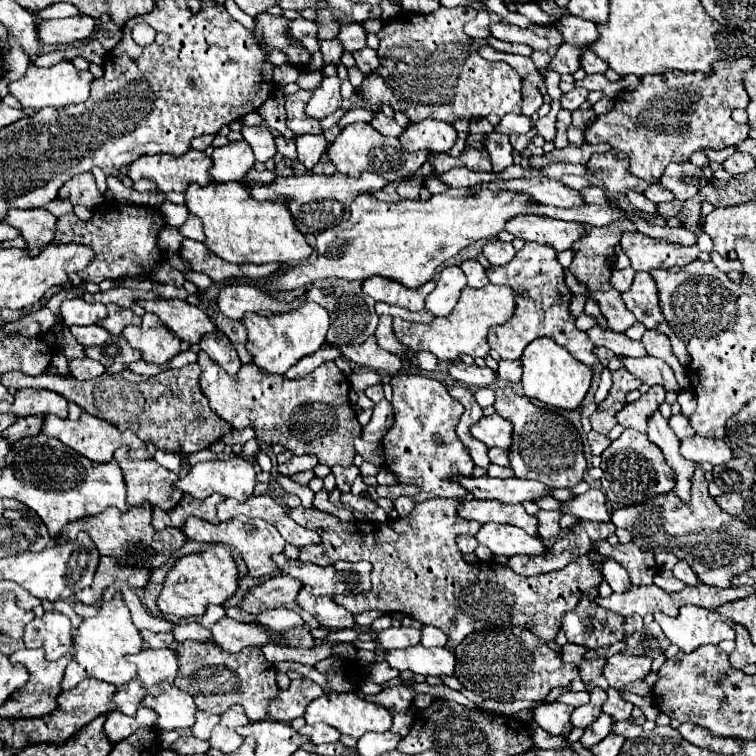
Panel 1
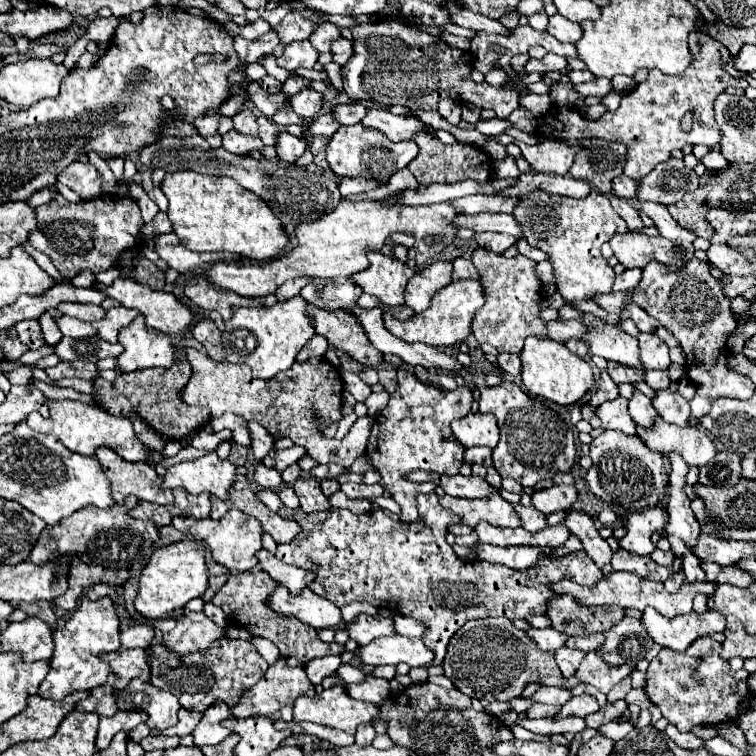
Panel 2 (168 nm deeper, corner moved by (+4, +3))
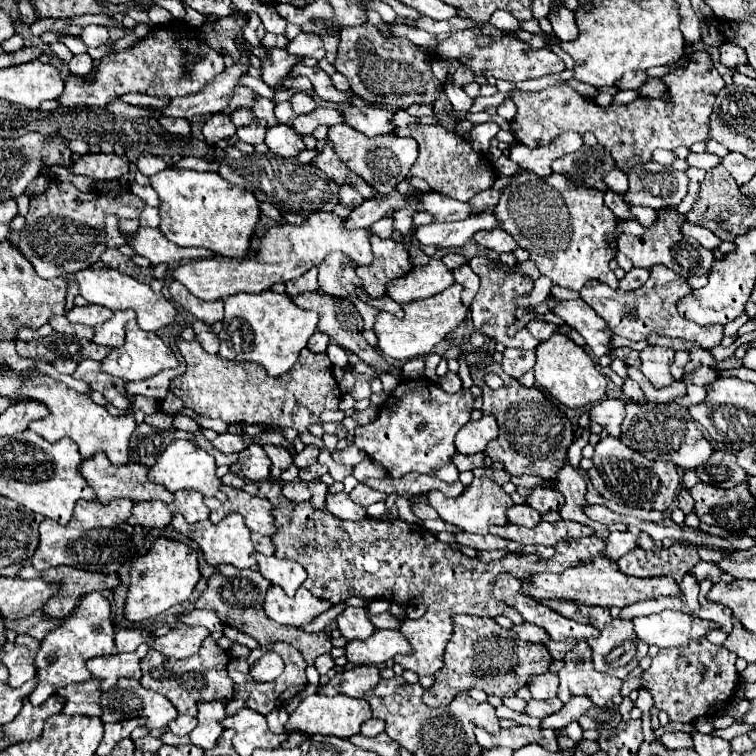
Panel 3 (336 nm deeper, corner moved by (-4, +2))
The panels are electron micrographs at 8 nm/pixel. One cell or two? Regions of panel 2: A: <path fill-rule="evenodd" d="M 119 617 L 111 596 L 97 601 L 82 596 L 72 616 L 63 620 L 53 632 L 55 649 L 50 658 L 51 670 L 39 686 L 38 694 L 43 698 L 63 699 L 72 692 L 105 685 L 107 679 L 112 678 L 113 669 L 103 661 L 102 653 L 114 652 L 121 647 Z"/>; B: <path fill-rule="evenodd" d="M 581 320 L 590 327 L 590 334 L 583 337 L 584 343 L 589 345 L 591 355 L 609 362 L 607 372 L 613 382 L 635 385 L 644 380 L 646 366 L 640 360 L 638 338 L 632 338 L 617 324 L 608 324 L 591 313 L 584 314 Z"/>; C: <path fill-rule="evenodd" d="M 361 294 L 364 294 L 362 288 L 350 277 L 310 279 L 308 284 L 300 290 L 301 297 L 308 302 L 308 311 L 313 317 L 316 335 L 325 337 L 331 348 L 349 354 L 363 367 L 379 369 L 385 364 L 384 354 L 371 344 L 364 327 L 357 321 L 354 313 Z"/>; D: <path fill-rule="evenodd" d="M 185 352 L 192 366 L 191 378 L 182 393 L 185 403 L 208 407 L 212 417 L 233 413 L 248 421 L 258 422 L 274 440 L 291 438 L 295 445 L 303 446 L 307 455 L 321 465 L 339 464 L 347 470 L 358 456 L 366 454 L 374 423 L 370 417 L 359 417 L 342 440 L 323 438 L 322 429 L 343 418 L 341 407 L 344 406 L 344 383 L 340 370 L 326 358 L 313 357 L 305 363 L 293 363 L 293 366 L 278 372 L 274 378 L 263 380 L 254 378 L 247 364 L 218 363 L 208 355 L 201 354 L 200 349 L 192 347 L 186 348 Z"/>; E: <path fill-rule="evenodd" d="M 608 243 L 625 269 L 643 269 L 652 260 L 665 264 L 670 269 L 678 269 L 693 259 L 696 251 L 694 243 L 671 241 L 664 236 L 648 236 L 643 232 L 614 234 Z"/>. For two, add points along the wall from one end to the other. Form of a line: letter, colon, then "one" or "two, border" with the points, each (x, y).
A: one
B: two, border (609, 362), (614, 361), (627, 365), (643, 373)
C: two, border (308, 305), (311, 304), (330, 310), (343, 309), (347, 313), (354, 314)
D: one
E: one

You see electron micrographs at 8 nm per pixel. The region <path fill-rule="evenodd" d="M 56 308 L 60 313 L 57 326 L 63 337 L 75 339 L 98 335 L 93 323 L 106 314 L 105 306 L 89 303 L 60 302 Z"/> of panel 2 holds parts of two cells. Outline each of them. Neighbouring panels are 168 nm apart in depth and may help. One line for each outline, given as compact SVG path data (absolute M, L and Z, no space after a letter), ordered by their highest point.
M60 302L57 307L60 315L78 318L89 323L94 323L103 319L106 314L105 306L97 304L77 303L77 302Z
M60 315L60 318L57 319L57 326L63 333L63 337L67 338L82 339L98 335L93 323L65 315Z

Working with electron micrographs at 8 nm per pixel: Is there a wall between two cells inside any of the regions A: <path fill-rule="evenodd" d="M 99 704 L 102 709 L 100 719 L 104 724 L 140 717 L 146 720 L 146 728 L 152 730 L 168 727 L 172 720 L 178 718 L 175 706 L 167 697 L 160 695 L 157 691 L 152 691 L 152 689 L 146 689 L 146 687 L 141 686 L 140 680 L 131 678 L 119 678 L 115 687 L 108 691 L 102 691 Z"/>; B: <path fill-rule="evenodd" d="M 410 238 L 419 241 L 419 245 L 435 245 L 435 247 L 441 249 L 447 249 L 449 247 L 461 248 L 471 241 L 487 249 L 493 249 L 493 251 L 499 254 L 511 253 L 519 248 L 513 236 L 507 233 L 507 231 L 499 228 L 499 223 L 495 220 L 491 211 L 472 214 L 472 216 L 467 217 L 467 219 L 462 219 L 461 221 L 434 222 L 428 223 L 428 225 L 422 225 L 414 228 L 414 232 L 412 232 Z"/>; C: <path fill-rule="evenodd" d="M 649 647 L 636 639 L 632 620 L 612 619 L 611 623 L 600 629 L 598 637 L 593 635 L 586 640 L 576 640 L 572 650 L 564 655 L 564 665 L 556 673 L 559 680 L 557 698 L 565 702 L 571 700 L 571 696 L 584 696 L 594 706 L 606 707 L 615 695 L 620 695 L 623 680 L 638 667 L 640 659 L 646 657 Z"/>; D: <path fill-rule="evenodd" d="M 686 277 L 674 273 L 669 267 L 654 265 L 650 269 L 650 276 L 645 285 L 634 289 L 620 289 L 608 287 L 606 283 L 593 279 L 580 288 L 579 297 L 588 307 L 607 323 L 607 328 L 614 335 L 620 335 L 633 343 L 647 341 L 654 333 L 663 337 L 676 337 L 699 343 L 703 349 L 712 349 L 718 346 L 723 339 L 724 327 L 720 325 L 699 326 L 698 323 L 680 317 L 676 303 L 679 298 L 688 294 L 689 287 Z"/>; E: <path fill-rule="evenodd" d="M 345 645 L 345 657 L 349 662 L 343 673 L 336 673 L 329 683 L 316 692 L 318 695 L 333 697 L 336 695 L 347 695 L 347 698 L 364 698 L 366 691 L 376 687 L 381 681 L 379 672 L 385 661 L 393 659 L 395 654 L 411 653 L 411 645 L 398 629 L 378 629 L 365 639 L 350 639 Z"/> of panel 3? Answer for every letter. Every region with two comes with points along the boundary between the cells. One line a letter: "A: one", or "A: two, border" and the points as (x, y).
A: one
B: two, border (498, 228), (491, 227), (479, 230), (471, 238), (472, 240)
C: two, border (586, 640), (591, 652), (592, 665), (597, 670), (617, 676), (622, 680)
D: one
E: two, border (349, 665), (372, 664), (378, 666)

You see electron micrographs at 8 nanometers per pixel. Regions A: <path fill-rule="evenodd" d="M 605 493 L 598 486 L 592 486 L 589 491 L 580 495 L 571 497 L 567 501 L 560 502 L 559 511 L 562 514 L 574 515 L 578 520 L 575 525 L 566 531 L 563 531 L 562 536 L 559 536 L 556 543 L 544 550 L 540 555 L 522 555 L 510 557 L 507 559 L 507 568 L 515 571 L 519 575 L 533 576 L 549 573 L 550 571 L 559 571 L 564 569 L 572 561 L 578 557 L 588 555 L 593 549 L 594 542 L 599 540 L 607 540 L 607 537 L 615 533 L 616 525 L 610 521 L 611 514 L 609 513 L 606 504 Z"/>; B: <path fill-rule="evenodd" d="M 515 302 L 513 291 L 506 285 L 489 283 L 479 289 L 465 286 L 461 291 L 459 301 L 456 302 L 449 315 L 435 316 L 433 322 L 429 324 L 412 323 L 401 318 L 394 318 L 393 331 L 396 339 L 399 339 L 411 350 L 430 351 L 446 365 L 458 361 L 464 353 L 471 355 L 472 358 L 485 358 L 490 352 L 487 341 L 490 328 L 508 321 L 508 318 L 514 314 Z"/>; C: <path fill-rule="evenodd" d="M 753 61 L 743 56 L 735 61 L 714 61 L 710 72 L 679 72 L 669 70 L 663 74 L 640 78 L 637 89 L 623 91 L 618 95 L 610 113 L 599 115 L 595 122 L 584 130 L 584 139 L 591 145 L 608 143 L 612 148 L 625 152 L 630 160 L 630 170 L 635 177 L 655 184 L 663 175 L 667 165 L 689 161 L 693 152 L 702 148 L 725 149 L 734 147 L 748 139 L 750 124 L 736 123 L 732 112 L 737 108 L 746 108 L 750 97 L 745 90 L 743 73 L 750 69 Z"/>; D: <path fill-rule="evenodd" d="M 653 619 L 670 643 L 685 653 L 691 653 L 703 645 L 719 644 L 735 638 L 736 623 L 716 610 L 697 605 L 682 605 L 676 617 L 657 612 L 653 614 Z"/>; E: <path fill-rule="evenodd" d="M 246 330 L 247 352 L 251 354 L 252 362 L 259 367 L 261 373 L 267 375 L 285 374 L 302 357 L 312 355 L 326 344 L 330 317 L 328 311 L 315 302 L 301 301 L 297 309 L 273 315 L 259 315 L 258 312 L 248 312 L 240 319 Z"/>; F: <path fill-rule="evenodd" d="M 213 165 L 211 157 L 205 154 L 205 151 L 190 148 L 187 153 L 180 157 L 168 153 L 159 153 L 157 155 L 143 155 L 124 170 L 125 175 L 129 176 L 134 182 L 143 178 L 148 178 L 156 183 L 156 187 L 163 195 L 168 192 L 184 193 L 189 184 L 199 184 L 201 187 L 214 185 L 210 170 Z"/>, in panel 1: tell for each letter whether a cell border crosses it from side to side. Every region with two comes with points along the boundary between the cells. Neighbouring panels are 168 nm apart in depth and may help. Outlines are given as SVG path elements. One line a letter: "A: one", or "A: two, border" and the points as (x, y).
A: two, border (578, 520), (594, 520), (609, 520)
B: one
C: one
D: one
E: one
F: one

